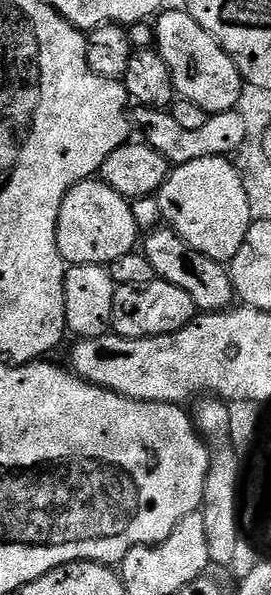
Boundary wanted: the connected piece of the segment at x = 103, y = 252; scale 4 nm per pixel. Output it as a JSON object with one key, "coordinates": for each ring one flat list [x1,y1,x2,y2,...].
{"coordinates":[[101,179,80,182,64,199,58,220,58,250,71,265,105,265,120,259,120,255,135,252,140,241,136,219,132,219,130,201,121,197]]}

